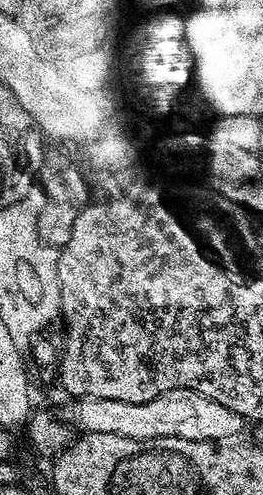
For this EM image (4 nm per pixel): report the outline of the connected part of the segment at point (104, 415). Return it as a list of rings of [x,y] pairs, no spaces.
[[[171,389],[149,402],[125,402],[104,399],[72,398],[61,412],[62,418],[72,428],[86,433],[117,433],[121,437],[134,439],[156,439],[157,437],[181,437],[193,441],[231,441],[245,427],[239,414],[226,409],[212,398],[196,390]]]

